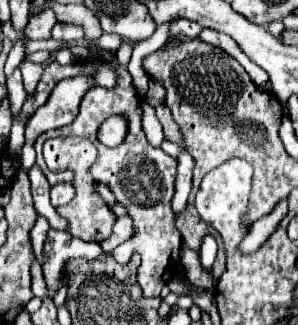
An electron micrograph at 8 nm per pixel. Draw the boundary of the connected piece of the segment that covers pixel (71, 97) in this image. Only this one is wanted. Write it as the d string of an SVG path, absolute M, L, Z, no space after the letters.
M102 64L100 70L96 72L96 76L78 76L78 78L68 78L68 80L62 80L60 84L56 84L48 102L44 106L40 106L36 110L36 116L32 116L32 120L26 124L26 144L22 148L22 168L24 168L24 172L30 172L30 168L34 166L34 140L36 140L36 136L40 136L40 132L48 132L48 130L56 130L56 128L64 128L64 126L72 124L74 118L78 116L80 100L92 84L112 86L114 82L116 82L116 76L110 70L110 64Z

